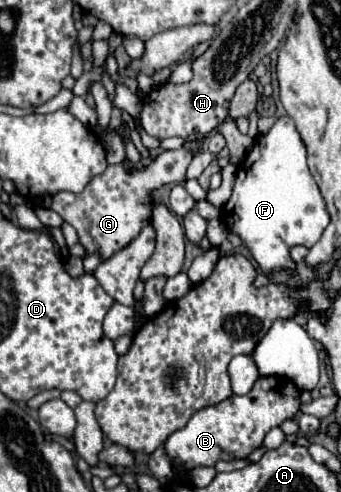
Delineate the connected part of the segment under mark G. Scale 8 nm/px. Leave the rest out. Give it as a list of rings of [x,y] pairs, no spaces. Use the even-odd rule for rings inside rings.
[[[175,149],[161,151],[157,157],[151,159],[149,167],[129,169],[125,167],[125,163],[107,165],[107,169],[95,175],[81,193],[55,193],[51,209],[57,211],[63,221],[71,223],[77,229],[79,243],[85,247],[85,257],[99,253],[101,261],[105,261],[123,247],[127,247],[139,235],[139,231],[151,223],[153,191],[169,183],[183,183],[191,159],[193,153],[185,149]]]

